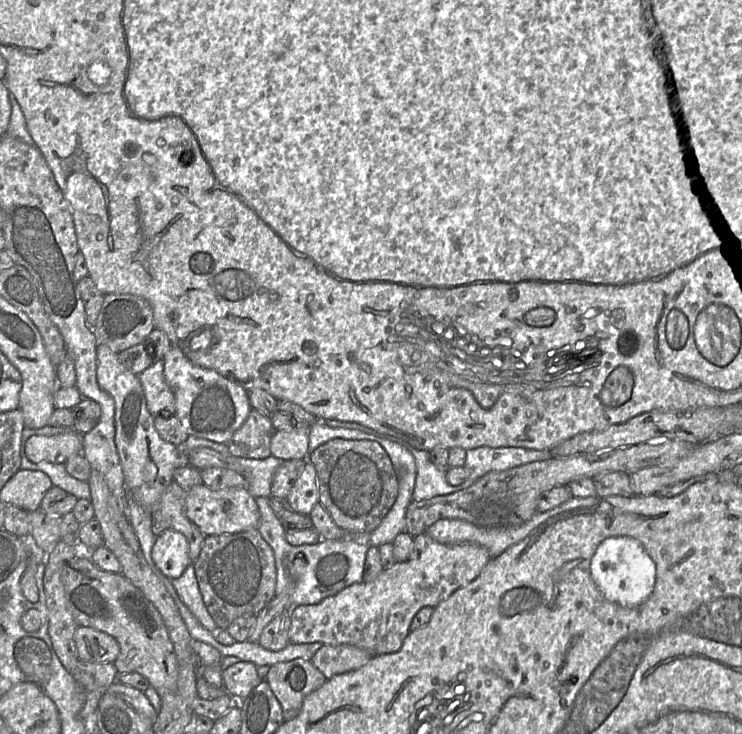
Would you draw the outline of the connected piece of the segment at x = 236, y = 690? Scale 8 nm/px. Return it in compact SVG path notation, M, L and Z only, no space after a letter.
M239 661L222 670L222 679L227 693L237 701L246 698L262 681L257 666L252 662Z

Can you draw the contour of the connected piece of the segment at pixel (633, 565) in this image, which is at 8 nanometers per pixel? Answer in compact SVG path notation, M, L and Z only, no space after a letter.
M615 537L604 541L593 556L590 570L603 595L608 600L622 605L636 605L644 601L655 586L654 561L640 542L629 537Z

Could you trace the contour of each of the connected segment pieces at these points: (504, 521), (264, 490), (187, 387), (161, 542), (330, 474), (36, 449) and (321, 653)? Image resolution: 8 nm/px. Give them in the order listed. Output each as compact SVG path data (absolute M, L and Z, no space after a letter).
M667 440L643 443L564 458L550 458L502 471L492 471L466 489L424 500L413 500L406 511L406 531L413 537L422 534L439 519L459 519L481 528L521 526L538 512L541 495L558 486L567 486L582 477L592 478L607 472L632 474L650 466L672 466L694 450L696 445Z
M270 455L264 459L238 457L239 464L244 467L244 477L247 487L254 497L268 497L271 499L271 484L278 467L287 460Z
M174 345L164 355L163 360L165 381L175 396L175 414L187 434L228 444L252 410L247 390L215 370L193 364Z
M172 529L164 530L156 537L151 557L156 569L170 579L180 577L185 569L193 563L189 558L186 536Z
M334 438L321 444L315 450L311 451L307 459L316 468L317 478L318 478L318 488L319 488L319 503L322 506L324 506L324 508L329 512L333 521L340 528L342 528L345 532L348 533L372 533L374 530L376 530L378 526L381 524L384 517L392 508L393 504L397 499L398 492L399 492L399 478L397 476L397 473L392 464L392 460L389 454L382 447L382 445L374 440L354 440L354 439Z
M71 429L53 436L31 436L26 442L26 455L34 463L65 464L71 456L82 453L83 435Z
M323 644L310 660L327 679L351 671L355 671L366 665L370 659L376 655L371 655L366 651L351 645L332 646Z

